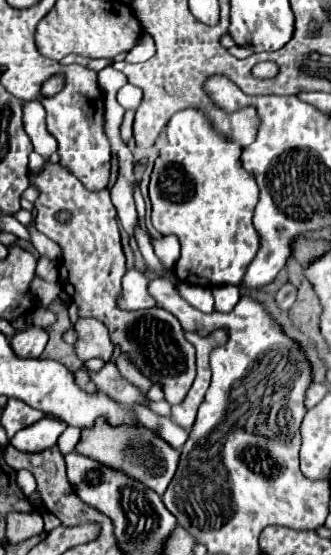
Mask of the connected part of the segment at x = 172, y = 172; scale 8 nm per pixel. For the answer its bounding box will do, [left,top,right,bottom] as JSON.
[150,108,260,286]

